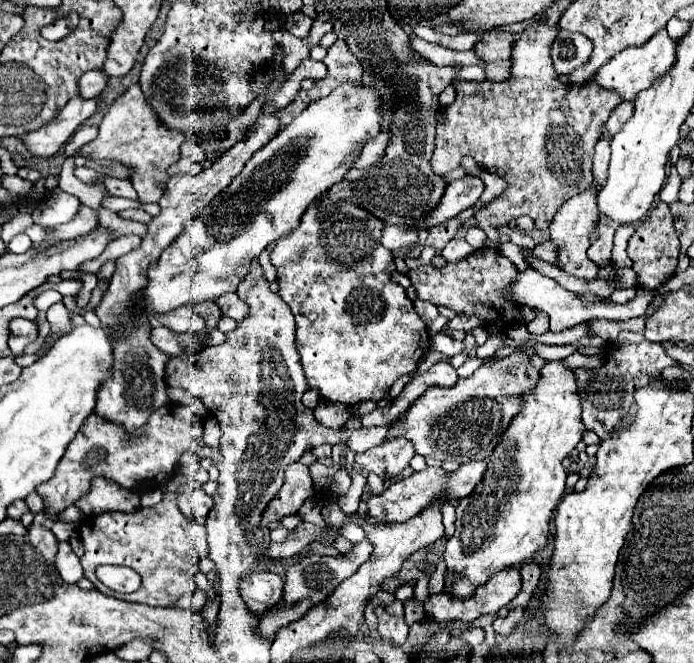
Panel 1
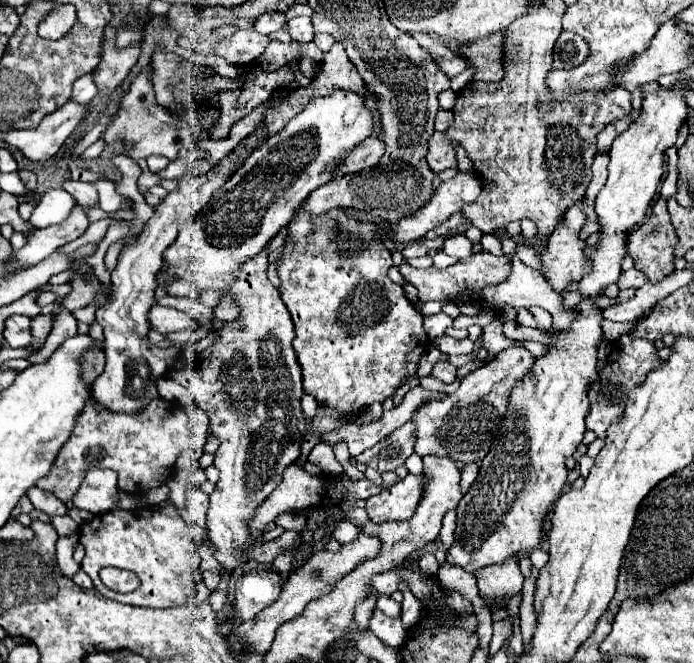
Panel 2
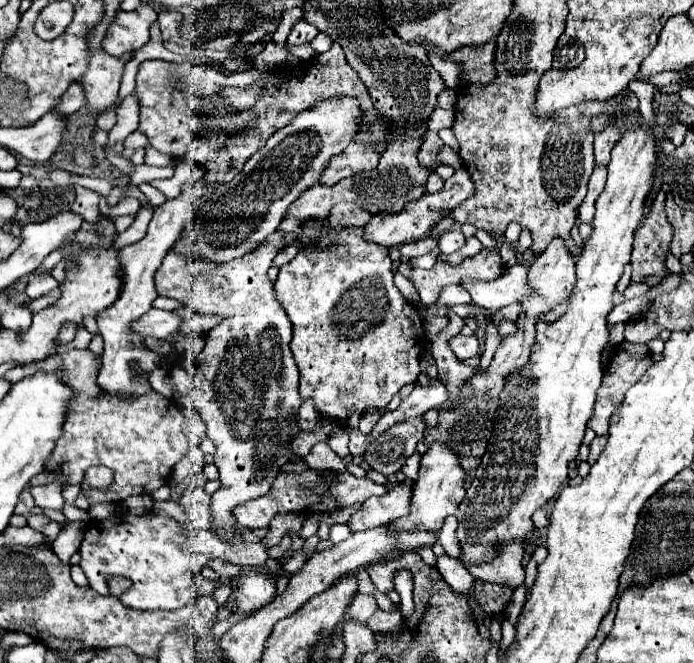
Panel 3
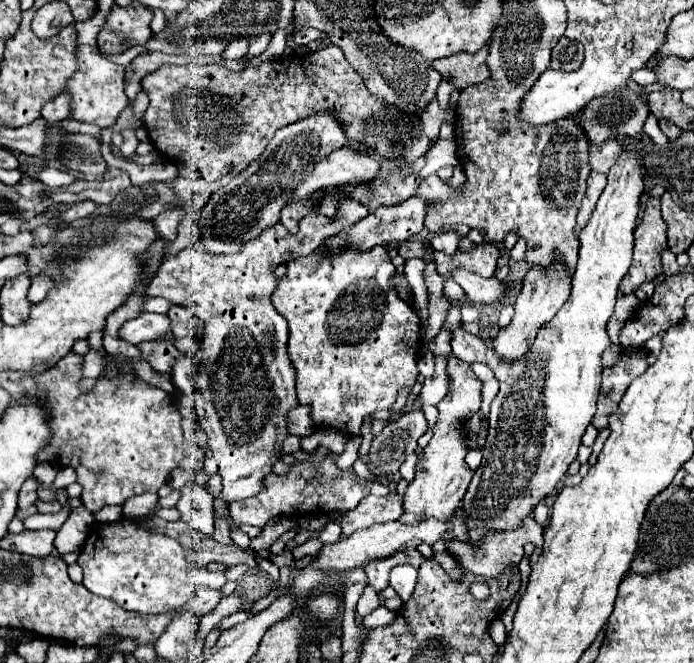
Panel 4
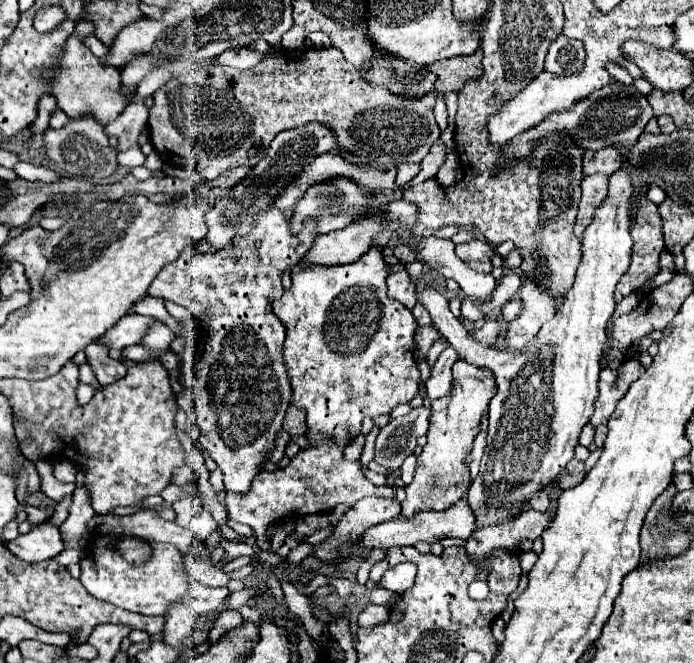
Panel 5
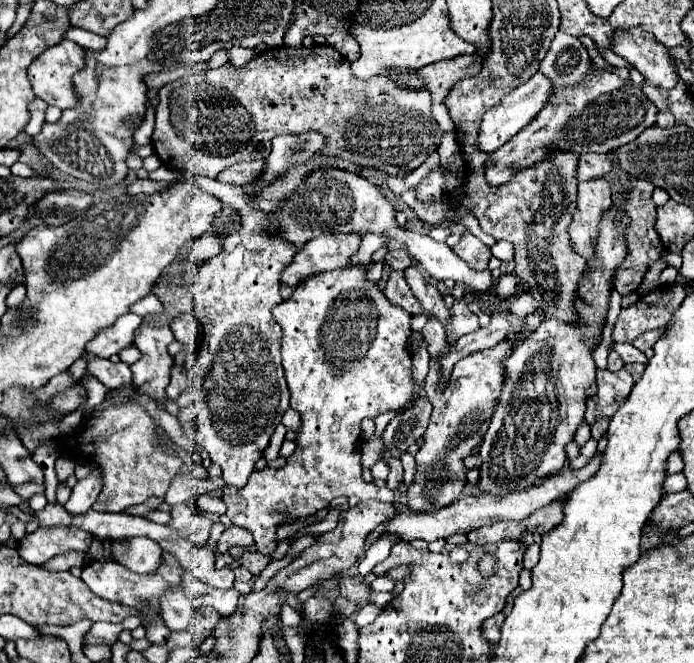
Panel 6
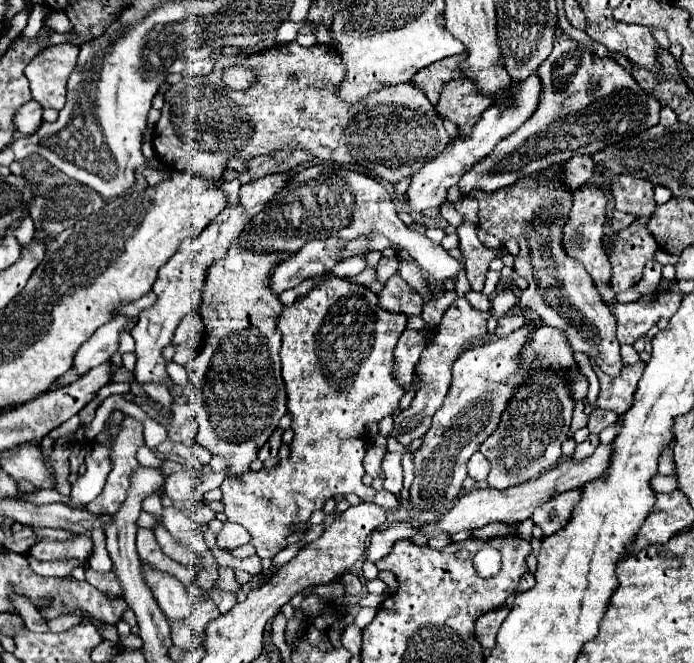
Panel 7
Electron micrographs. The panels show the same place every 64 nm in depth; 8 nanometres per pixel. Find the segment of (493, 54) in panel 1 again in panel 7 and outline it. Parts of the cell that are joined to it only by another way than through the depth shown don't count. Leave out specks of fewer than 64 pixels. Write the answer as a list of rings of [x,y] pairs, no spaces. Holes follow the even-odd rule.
[[[456,54],[456,56],[448,56],[444,60],[438,60],[436,64],[430,64],[428,68],[422,68],[420,72],[416,72],[416,76],[412,78],[412,86],[420,88],[428,100],[432,104],[438,102],[438,94],[442,90],[442,86],[454,78],[460,78],[460,70],[458,64],[464,56]]]

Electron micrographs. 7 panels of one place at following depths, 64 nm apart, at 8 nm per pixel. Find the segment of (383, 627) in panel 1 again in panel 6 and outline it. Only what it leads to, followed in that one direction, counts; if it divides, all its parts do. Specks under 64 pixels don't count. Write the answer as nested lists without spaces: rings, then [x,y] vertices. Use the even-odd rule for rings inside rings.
[[[366,604],[366,606],[362,606],[362,608],[358,610],[354,622],[356,622],[358,628],[362,628],[362,626],[366,626],[366,624],[372,624],[380,612],[382,612],[382,610],[380,610],[378,606],[374,606],[374,604]]]

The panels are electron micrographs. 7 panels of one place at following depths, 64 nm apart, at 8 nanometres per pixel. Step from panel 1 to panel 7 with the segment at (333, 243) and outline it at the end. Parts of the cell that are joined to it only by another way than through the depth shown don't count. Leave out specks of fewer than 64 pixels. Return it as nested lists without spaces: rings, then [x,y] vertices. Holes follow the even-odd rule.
[[[330,276],[330,278],[326,278],[326,282],[322,286],[314,288],[308,296],[296,300],[292,306],[284,306],[284,310],[282,310],[282,314],[280,314],[280,318],[278,318],[276,324],[278,324],[278,330],[282,332],[282,350],[280,350],[280,358],[282,358],[282,378],[284,378],[286,396],[288,396],[286,408],[288,408],[288,414],[292,416],[292,426],[290,428],[294,432],[294,440],[290,444],[290,454],[288,454],[286,460],[280,460],[276,464],[276,468],[262,468],[258,472],[246,472],[244,480],[228,480],[228,476],[226,476],[224,482],[222,482],[222,486],[220,486],[220,490],[222,490],[222,504],[226,506],[224,514],[228,516],[230,522],[238,522],[238,524],[242,524],[250,532],[250,536],[252,536],[250,544],[256,548],[256,554],[260,558],[272,558],[272,556],[276,556],[276,552],[284,550],[286,544],[288,544],[286,538],[292,532],[304,532],[304,530],[308,530],[308,526],[310,526],[310,522],[308,522],[310,520],[310,514],[314,510],[322,510],[322,506],[324,506],[324,502],[328,498],[338,496],[338,494],[348,494],[348,492],[356,492],[364,500],[370,500],[372,498],[370,496],[372,490],[362,486],[362,476],[364,476],[362,460],[364,460],[366,450],[368,450],[368,444],[366,444],[366,426],[370,422],[380,422],[384,416],[394,414],[396,408],[398,408],[400,398],[404,396],[402,386],[392,378],[392,364],[394,364],[394,354],[392,352],[394,352],[394,346],[396,346],[400,334],[406,328],[406,316],[392,314],[388,310],[382,310],[378,306],[378,296],[374,292],[366,290],[364,286],[360,286],[356,282],[348,282],[346,278],[334,278],[334,276]]]

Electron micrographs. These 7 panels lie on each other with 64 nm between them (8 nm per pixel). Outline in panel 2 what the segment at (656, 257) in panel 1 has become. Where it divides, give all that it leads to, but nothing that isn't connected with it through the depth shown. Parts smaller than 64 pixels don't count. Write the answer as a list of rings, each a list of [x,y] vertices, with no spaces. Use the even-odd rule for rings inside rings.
[[[658,198],[656,204],[652,206],[652,214],[648,216],[646,224],[642,224],[638,230],[634,230],[628,237],[628,254],[634,261],[634,268],[644,272],[648,276],[650,282],[660,282],[662,278],[666,278],[668,274],[674,272],[674,246],[678,242],[678,236],[676,236],[676,230],[670,222],[670,216],[668,216],[668,210],[666,210],[666,200],[664,198]]]

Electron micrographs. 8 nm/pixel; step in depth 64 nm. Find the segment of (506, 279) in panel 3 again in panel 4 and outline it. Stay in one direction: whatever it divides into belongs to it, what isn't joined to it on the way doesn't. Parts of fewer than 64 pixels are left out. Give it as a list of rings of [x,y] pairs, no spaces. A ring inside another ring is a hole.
[[[458,268],[452,272],[452,276],[462,286],[468,300],[472,300],[474,304],[498,304],[498,302],[506,300],[508,292],[510,292],[508,286],[498,284],[496,278],[482,278],[468,270]]]

